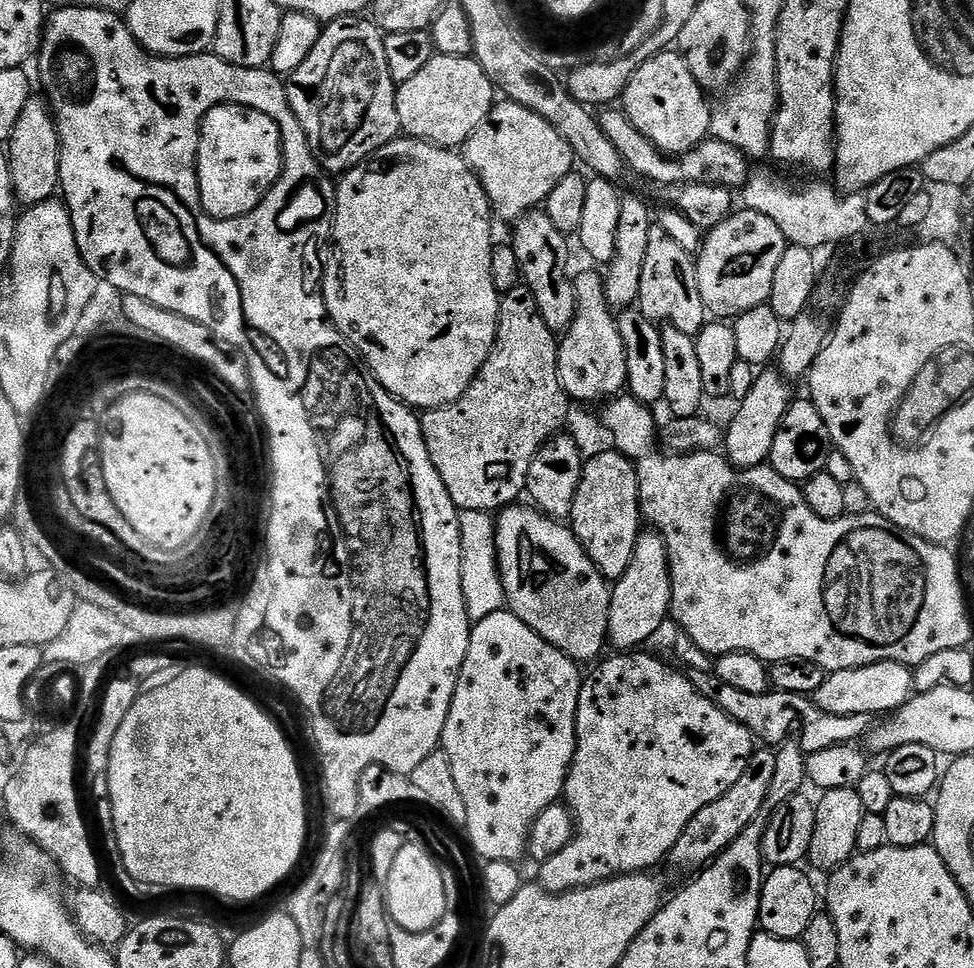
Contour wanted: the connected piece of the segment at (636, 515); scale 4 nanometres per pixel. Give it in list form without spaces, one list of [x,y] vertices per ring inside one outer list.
[[[615,450],[600,452],[597,456],[588,456],[582,470],[582,482],[576,491],[570,527],[580,544],[586,550],[586,554],[594,562],[594,566],[603,574],[609,582],[619,580],[632,561],[634,546],[638,542],[642,531],[642,517],[640,514],[640,479],[636,476],[636,466],[628,457]]]

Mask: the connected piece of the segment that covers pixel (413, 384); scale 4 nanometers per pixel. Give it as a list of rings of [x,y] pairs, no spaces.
[[[397,138],[390,141],[386,147],[377,148],[363,164],[356,168],[352,168],[349,172],[343,173],[339,177],[336,184],[336,211],[332,214],[332,234],[330,237],[330,248],[332,244],[332,253],[327,253],[326,259],[322,264],[322,283],[324,286],[324,305],[328,311],[328,317],[331,318],[333,324],[341,332],[344,337],[352,343],[352,347],[360,354],[360,359],[368,365],[369,370],[376,376],[376,381],[385,388],[385,390],[396,399],[401,400],[413,410],[427,410],[430,408],[441,408],[447,404],[453,404],[458,398],[462,398],[462,394],[466,394],[466,390],[470,386],[472,379],[480,373],[480,368],[486,362],[486,358],[490,354],[490,350],[496,341],[496,331],[498,330],[498,322],[500,321],[500,298],[502,293],[494,286],[494,277],[490,275],[490,258],[494,241],[492,241],[492,224],[494,225],[494,213],[492,203],[488,200],[488,195],[484,193],[484,187],[480,185],[480,179],[472,173],[472,167],[469,166],[467,160],[459,151],[451,148],[440,148],[436,144],[429,144],[427,140],[413,140],[411,138]]]

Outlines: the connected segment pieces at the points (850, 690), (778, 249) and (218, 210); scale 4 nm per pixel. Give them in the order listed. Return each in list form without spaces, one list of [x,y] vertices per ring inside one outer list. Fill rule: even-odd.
[[[878,662],[861,668],[830,672],[825,675],[822,686],[818,686],[814,699],[819,708],[826,710],[826,714],[870,714],[876,718],[879,712],[891,714],[912,699],[912,673],[909,665],[898,662]]]
[[[733,211],[721,224],[707,229],[704,244],[695,257],[698,294],[702,294],[705,313],[713,312],[716,318],[735,318],[765,307],[778,261],[789,245],[782,231],[765,214],[741,211]]]
[[[220,104],[200,124],[196,177],[203,209],[219,220],[242,218],[260,205],[283,172],[280,127],[269,115],[237,104]]]

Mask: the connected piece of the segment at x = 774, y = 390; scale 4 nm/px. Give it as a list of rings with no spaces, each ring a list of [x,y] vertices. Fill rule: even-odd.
[[[779,371],[763,372],[757,375],[750,394],[739,401],[740,409],[728,428],[726,424],[726,455],[737,468],[759,468],[771,457],[774,434],[778,434],[782,418],[794,399],[793,385]]]

